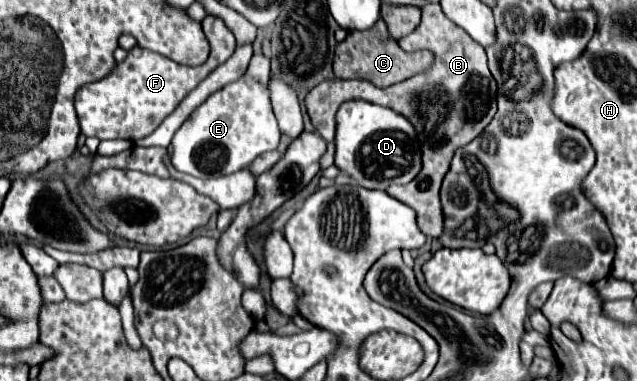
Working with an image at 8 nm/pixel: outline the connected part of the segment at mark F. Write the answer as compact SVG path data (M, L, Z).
M206 16L202 28L208 32L210 40L210 56L202 66L180 66L158 52L134 46L122 62L116 62L106 78L80 88L76 92L76 112L84 136L96 136L98 140L124 138L132 142L150 136L188 96L188 92L194 90L212 70L224 64L236 50L236 40L220 18Z

